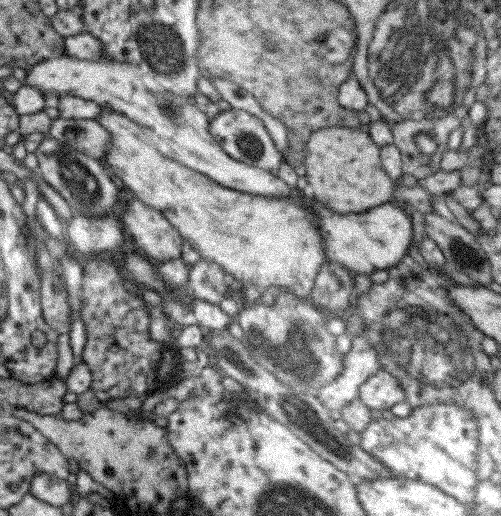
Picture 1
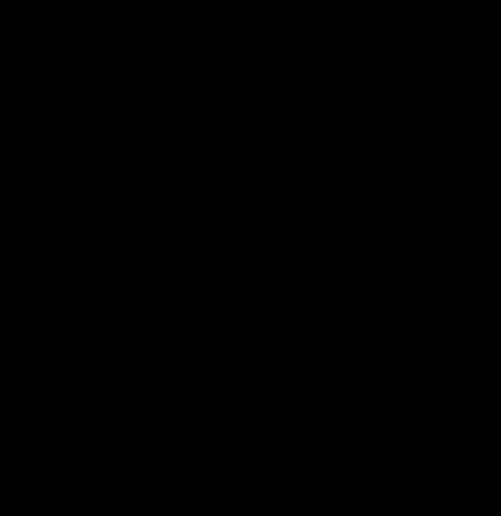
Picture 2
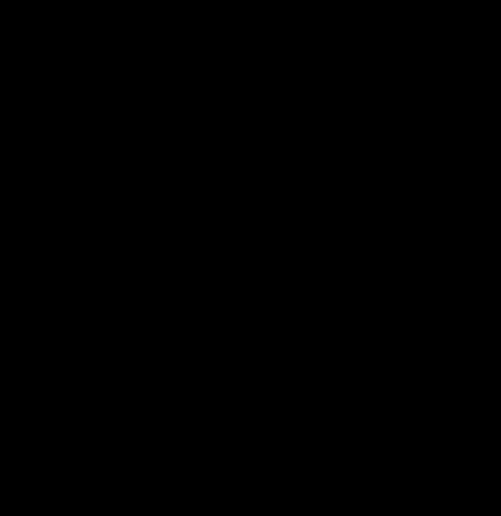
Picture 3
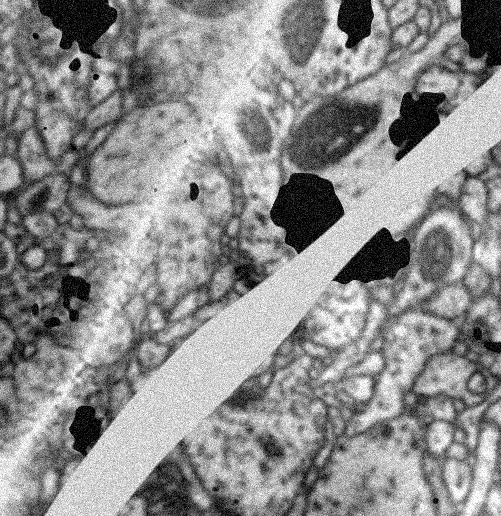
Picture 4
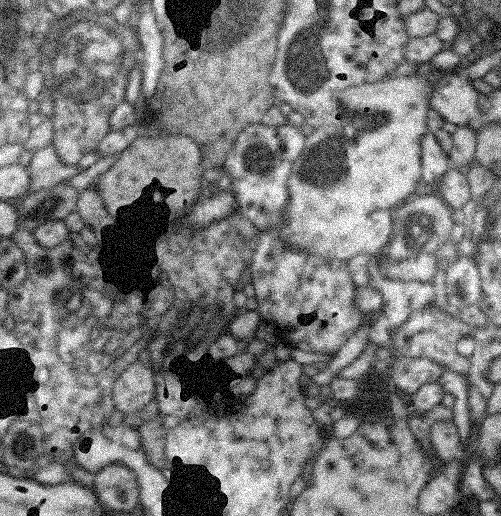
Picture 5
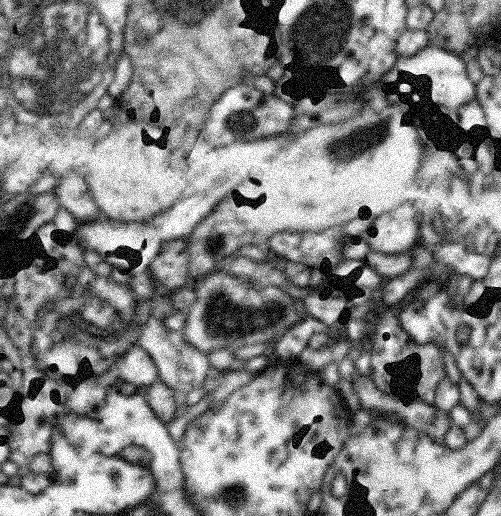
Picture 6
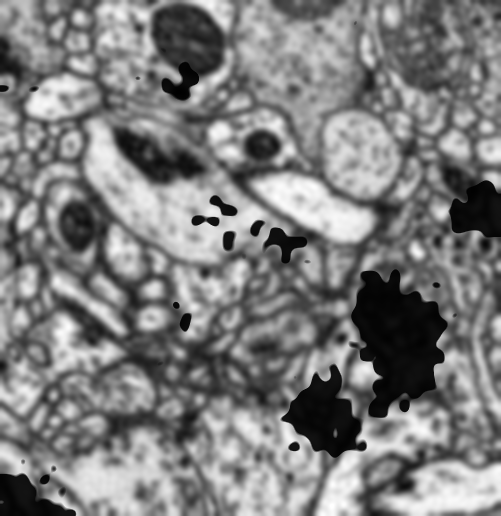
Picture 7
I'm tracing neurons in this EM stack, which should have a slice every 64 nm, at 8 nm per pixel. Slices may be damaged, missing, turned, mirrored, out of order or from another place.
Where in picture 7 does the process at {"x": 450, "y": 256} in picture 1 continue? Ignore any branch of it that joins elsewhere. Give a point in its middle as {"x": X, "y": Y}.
{"x": 459, "y": 181}

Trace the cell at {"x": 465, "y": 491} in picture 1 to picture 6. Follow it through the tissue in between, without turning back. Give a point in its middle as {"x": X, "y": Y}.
{"x": 84, "y": 450}

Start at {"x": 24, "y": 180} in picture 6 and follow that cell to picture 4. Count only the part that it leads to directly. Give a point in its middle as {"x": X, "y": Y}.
{"x": 36, "y": 164}

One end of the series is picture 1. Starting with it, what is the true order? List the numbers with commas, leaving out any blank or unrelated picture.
1, 6, 7, 5, 4

